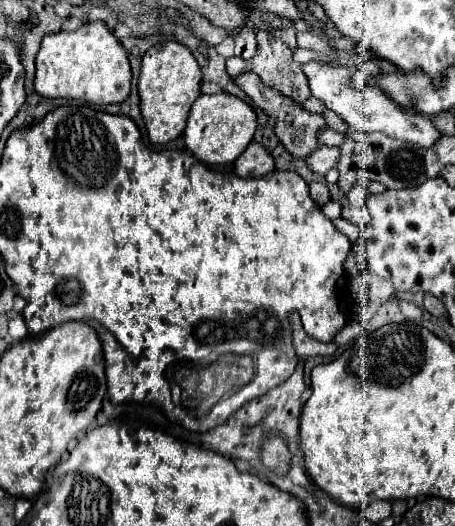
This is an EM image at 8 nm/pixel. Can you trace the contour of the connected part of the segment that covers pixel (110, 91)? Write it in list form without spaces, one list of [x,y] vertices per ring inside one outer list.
[[[104,21],[86,23],[76,31],[58,31],[42,39],[36,55],[36,81],[34,87],[40,95],[58,99],[82,99],[96,105],[122,103],[130,95],[132,71],[128,55],[120,39]]]

